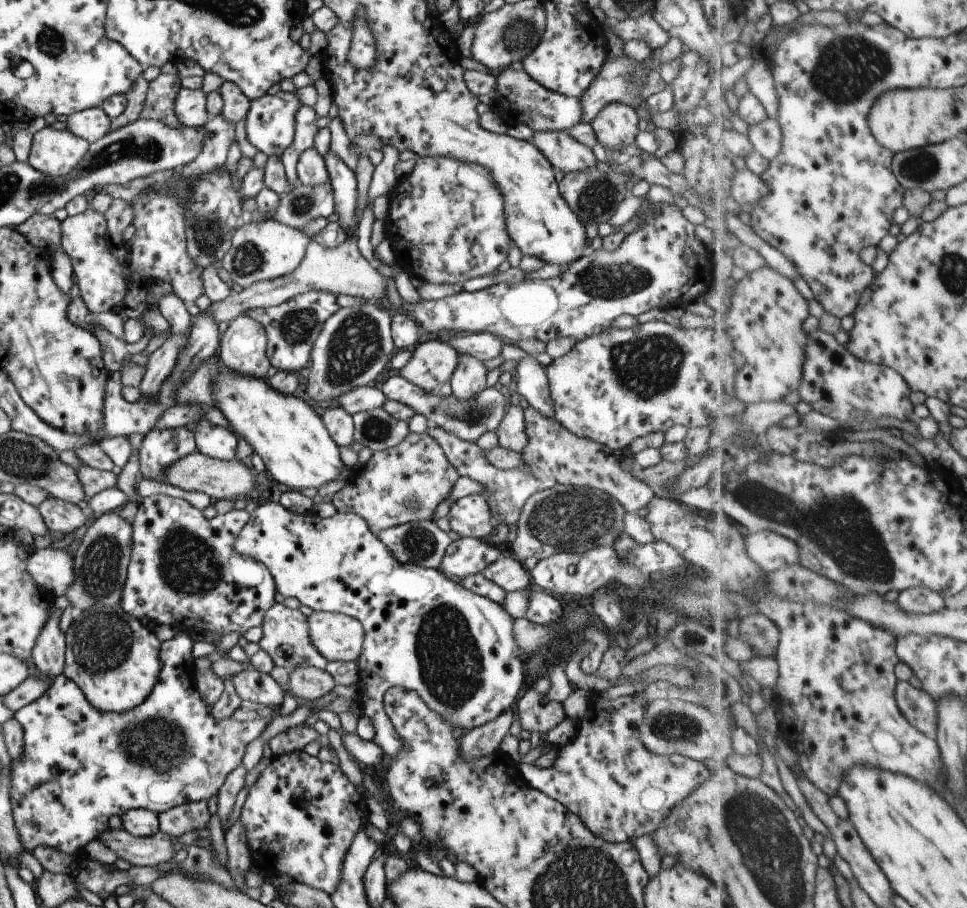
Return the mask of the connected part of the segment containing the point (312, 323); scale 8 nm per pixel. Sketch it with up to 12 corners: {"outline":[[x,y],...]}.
{"outline":[[327,291],[247,309],[264,328],[270,365],[309,367],[322,326],[339,312]]}

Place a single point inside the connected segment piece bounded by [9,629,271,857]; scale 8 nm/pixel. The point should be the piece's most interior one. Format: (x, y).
(79, 767)

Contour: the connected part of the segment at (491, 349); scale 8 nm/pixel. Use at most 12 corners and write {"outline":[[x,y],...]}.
{"outline":[[488,332],[464,334],[448,344],[482,363],[497,358],[505,341]]}

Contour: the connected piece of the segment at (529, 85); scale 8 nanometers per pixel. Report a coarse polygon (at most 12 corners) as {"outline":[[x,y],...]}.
{"outline":[[505,69],[490,95],[509,125],[568,131],[578,99]]}

